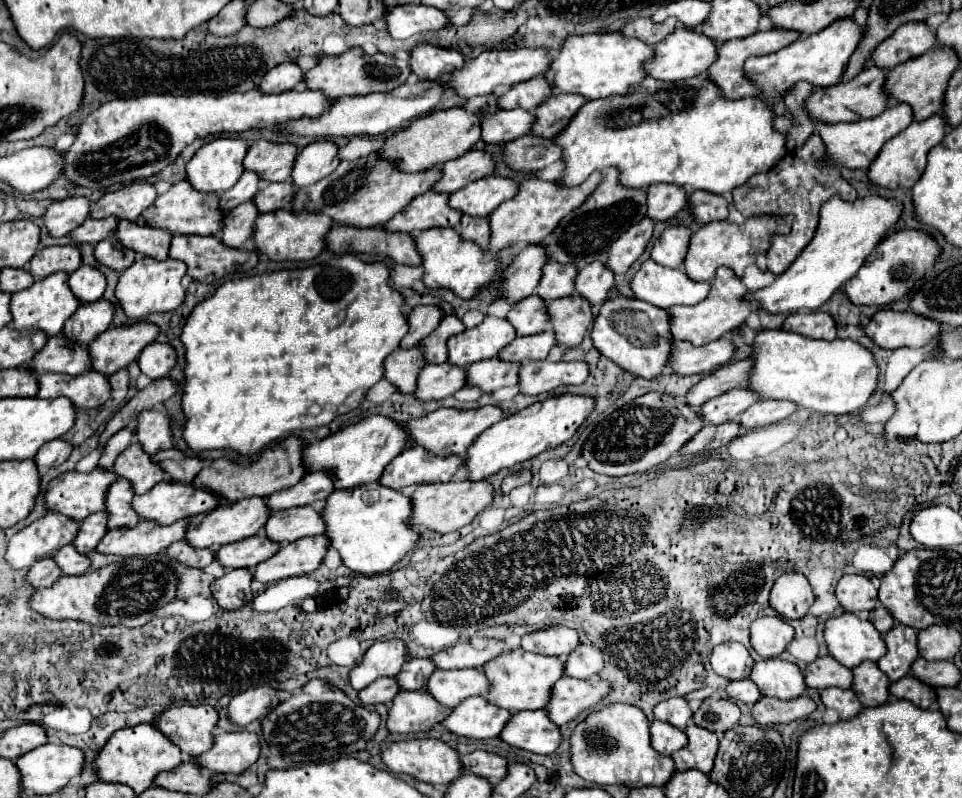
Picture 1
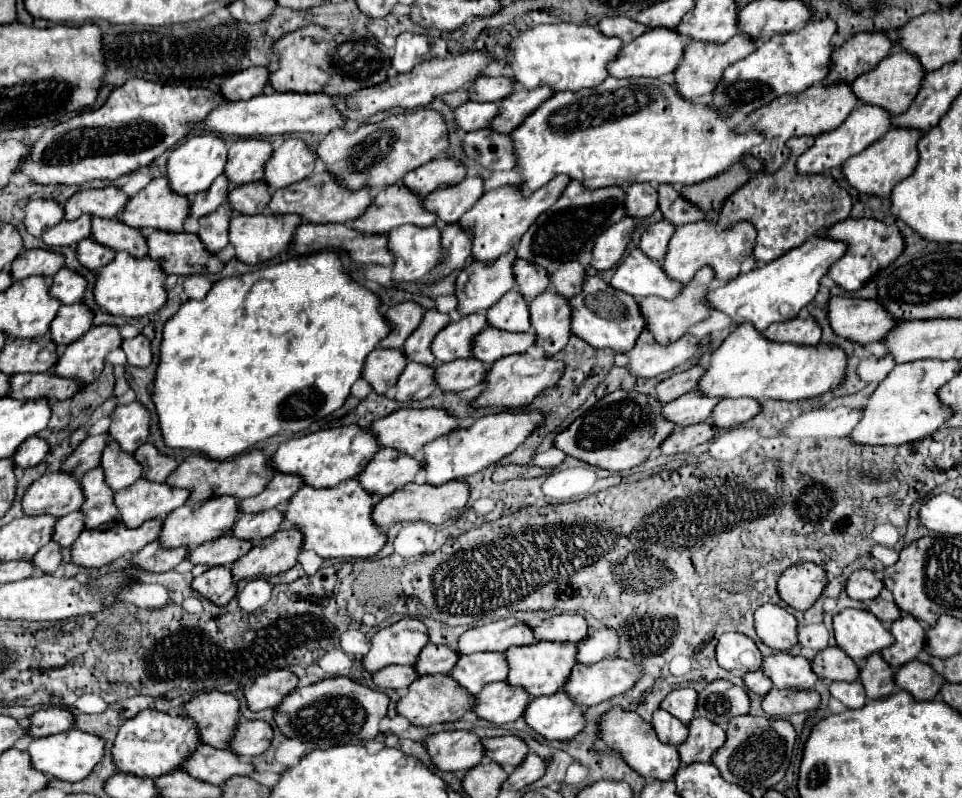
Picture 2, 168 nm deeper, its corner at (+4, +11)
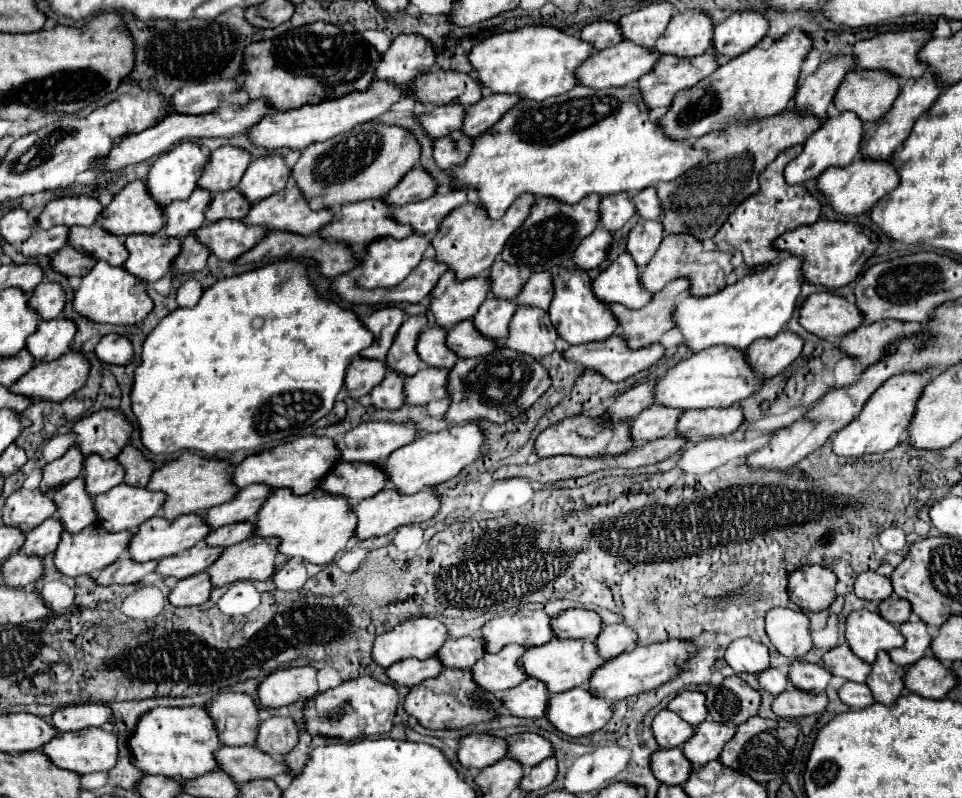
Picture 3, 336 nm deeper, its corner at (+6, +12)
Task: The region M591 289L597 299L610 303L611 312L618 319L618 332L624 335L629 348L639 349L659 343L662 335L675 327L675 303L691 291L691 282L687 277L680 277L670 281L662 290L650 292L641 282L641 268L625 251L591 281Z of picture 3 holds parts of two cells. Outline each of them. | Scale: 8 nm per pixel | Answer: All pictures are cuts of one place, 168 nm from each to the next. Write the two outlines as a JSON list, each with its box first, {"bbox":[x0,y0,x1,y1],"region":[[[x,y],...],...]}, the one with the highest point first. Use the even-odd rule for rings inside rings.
[{"bbox":[591,251,654,309],"region":[[[628,251],[612,261],[591,281],[595,297],[605,303],[620,303],[623,307],[639,309],[654,296],[641,282],[639,268]]]},{"bbox":[610,277,691,349],"region":[[[680,277],[670,281],[665,288],[654,293],[651,302],[639,309],[630,309],[623,307],[620,303],[610,303],[611,312],[618,319],[618,332],[624,335],[628,342],[629,348],[639,349],[645,346],[659,343],[665,332],[675,327],[674,309],[678,299],[691,291],[691,282],[687,277]]]}]

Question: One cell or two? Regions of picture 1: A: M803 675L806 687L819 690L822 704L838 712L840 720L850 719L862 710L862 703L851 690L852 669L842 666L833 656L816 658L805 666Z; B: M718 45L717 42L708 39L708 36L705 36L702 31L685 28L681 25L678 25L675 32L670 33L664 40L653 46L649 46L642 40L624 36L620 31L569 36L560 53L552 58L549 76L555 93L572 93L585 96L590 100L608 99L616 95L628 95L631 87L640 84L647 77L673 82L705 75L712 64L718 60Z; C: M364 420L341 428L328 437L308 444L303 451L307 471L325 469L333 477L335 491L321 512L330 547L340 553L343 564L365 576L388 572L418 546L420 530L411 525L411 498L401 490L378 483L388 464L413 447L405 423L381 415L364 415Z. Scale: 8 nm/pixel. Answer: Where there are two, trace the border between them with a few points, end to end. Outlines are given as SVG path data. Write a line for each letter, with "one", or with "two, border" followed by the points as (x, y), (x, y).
A: two, border (850, 689), (832, 686), (823, 687), (819, 691)
B: two, border (653, 46), (653, 56), (646, 63), (646, 71), (649, 76)
C: two, border (377, 482), (371, 481), (354, 487), (335, 489)

